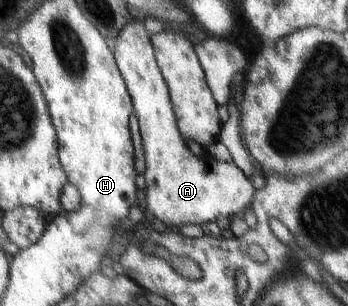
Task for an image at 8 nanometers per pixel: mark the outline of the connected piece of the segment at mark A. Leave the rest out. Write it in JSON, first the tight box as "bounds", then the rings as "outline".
{"bounds":[113,17,256,227],"outline":[[[140,17],[127,23],[122,28],[122,31],[116,37],[113,54],[116,65],[128,88],[133,109],[139,119],[139,128],[144,146],[145,174],[143,176],[146,180],[144,190],[146,191],[148,209],[166,225],[176,225],[178,227],[191,223],[202,226],[203,223],[215,222],[219,217],[235,218],[245,209],[248,209],[256,191],[252,186],[252,182],[250,182],[250,178],[247,178],[236,167],[234,162],[219,161],[211,155],[204,158],[196,157],[190,150],[191,146],[186,145],[180,135],[168,86],[158,67],[148,30],[146,30]]]}

